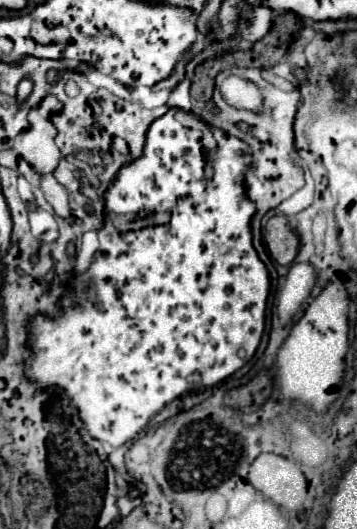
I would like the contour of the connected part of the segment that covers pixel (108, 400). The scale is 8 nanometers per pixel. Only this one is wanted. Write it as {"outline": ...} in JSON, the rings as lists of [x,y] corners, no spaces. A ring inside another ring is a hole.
{"outline":[[[171,109],[167,115],[163,115],[161,119],[155,119],[151,123],[149,135],[147,135],[147,143],[145,143],[145,151],[141,155],[141,159],[121,167],[117,179],[111,183],[111,187],[105,193],[105,209],[107,213],[115,213],[115,215],[139,215],[145,225],[139,229],[129,229],[129,231],[118,232],[111,223],[104,223],[103,227],[97,231],[99,240],[99,251],[95,255],[93,265],[89,267],[87,273],[77,273],[77,281],[93,281],[95,283],[95,305],[91,305],[91,335],[83,337],[83,351],[51,351],[49,353],[35,353],[29,367],[27,367],[27,377],[33,379],[41,389],[47,389],[49,385],[59,385],[63,387],[71,401],[77,405],[79,415],[83,419],[83,423],[87,425],[89,433],[95,439],[101,439],[105,445],[111,447],[121,447],[123,443],[135,439],[145,427],[147,423],[163,409],[167,407],[173,399],[181,399],[187,391],[189,393],[201,393],[207,387],[217,385],[219,381],[231,377],[237,369],[241,369],[257,351],[261,335],[263,335],[263,313],[267,307],[267,295],[269,295],[269,275],[265,265],[261,263],[261,259],[257,257],[257,251],[251,245],[251,229],[249,229],[249,221],[255,213],[253,203],[247,199],[245,195],[245,175],[247,175],[247,167],[251,163],[251,155],[249,151],[245,151],[245,143],[241,143],[239,139],[227,137],[223,131],[219,129],[211,129],[213,137],[219,141],[217,151],[213,153],[213,177],[207,179],[205,177],[205,167],[207,167],[207,155],[201,147],[201,137],[195,129],[189,129],[181,123],[181,119],[177,119],[175,109]],[[161,215],[169,215],[167,219],[153,221],[155,217]]]}

